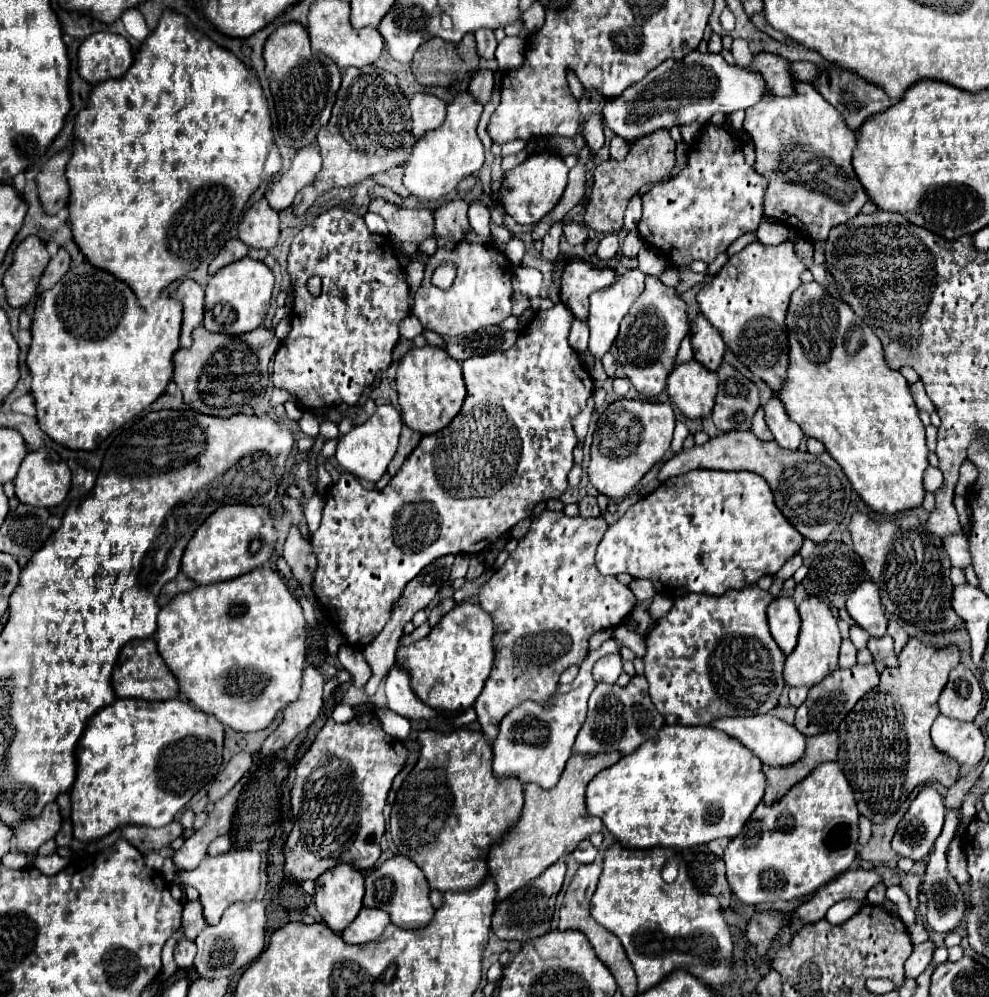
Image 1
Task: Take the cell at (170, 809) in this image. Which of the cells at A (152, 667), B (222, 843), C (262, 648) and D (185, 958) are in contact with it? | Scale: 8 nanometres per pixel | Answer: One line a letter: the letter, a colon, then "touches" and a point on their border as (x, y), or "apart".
A: touches (148, 700)
B: apart
C: touches (204, 712)
D: apart

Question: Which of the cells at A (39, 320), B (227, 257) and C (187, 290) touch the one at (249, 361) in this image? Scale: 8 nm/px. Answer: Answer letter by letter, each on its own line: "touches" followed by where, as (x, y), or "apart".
A: touches (172, 362)
B: apart
C: touches (191, 337)

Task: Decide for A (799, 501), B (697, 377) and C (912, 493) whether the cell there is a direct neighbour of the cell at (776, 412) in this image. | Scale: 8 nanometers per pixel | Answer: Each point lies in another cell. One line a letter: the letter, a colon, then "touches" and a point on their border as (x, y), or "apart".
A: touches (784, 448)
B: apart
C: touches (788, 415)

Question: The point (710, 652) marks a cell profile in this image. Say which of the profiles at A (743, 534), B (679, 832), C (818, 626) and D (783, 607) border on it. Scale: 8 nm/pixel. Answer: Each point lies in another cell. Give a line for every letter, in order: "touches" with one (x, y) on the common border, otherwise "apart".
A: touches (714, 595)
B: touches (687, 725)
C: touches (783, 670)
D: touches (770, 629)

